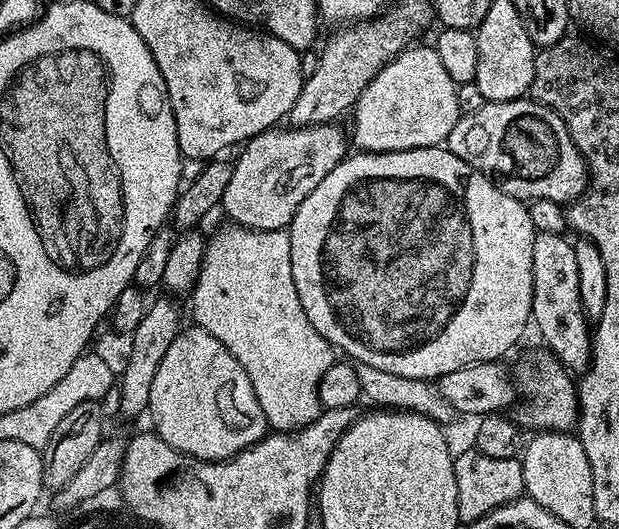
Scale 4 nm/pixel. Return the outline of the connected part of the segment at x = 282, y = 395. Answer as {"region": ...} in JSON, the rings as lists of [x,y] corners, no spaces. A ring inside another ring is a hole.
{"region":[[[240,226],[228,227],[208,237],[201,273],[191,293],[192,323],[207,330],[211,338],[219,338],[235,362],[243,366],[247,378],[251,378],[255,398],[259,398],[259,406],[263,406],[266,425],[273,432],[296,432],[315,422],[323,411],[317,388],[328,368],[335,363],[335,349],[318,334],[311,322],[307,322],[307,314],[303,314],[303,302],[299,302],[295,278],[291,274],[288,231],[252,232]]]}

